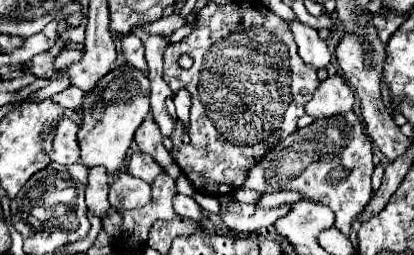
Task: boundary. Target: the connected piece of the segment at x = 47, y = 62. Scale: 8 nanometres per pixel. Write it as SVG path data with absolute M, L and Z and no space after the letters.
M57 38L55 40L55 46L49 48L47 52L43 54L37 54L33 56L29 62L23 64L23 72L27 74L33 74L33 76L53 76L55 74L55 68L53 68L53 60L61 54L61 50L65 50L67 42L63 38Z

